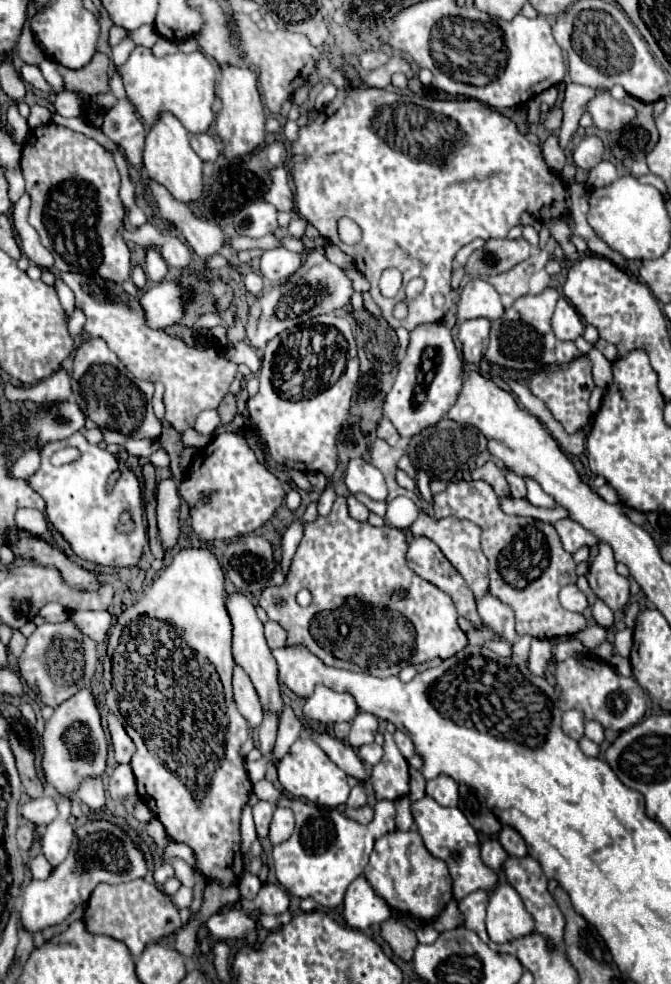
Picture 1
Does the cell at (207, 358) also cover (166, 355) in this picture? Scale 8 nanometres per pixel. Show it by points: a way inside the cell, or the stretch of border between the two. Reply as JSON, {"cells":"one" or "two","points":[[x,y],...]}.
{"cells":"one","points":[[186,357]]}

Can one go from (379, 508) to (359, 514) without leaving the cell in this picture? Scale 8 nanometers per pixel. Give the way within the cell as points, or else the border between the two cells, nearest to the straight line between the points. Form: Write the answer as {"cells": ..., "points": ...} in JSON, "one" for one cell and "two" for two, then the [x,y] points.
{"cells":"two","points":[[356,495],[356,497],[363,504],[365,504],[367,508],[369,508],[370,513]]}

